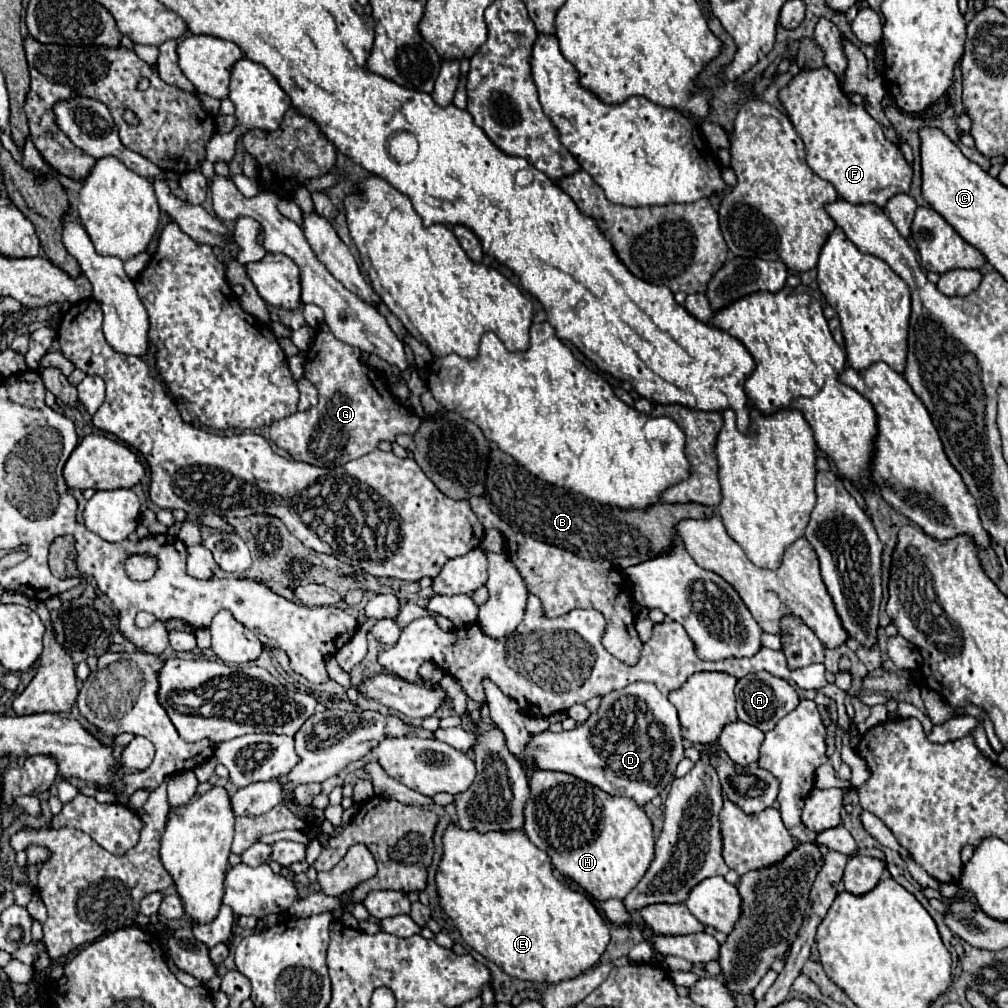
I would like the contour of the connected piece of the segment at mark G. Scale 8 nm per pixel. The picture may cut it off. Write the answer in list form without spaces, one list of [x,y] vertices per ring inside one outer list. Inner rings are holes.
[[[326,325],[316,331],[314,343],[306,353],[304,377],[318,389],[318,405],[270,425],[270,439],[286,449],[294,461],[328,469],[340,467],[374,451],[380,441],[392,443],[398,435],[412,437],[420,427],[420,419],[390,395],[386,381],[364,365],[360,349],[336,339]]]

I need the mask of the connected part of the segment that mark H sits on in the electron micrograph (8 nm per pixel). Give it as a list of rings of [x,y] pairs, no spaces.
[[[534,771],[528,783],[530,799],[524,803],[524,833],[530,837],[530,841],[550,855],[552,865],[564,877],[570,877],[572,881],[582,885],[586,893],[596,901],[602,903],[612,897],[624,899],[638,885],[638,881],[654,859],[652,821],[644,813],[644,809],[640,809],[628,797],[608,795],[602,789],[568,773]]]

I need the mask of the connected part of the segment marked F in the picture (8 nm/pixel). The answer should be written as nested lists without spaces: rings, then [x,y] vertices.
[[[802,69],[778,91],[790,123],[806,145],[806,163],[822,179],[830,181],[838,195],[850,203],[876,203],[880,207],[896,193],[908,193],[912,167],[890,143],[882,127],[862,105],[850,103],[830,69]]]

